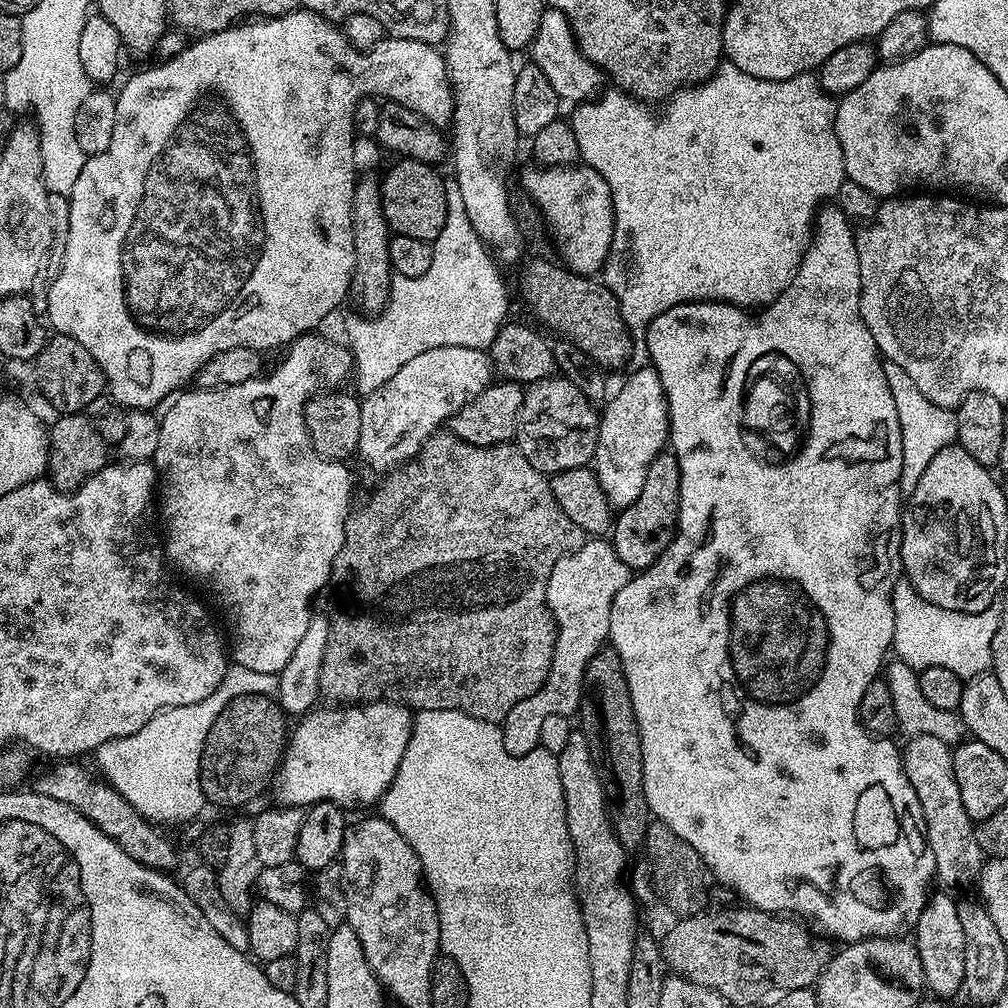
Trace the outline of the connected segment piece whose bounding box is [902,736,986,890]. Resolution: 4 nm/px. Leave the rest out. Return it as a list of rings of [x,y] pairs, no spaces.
[[[913,736],[907,741],[908,745],[903,745],[902,759],[904,762],[904,773],[910,782],[910,786],[914,786],[914,794],[918,794],[918,802],[922,806],[922,818],[924,819],[924,836],[928,839],[928,848],[934,854],[934,866],[936,867],[935,879],[941,880],[943,887],[952,890],[955,884],[964,884],[967,880],[975,881],[980,875],[982,865],[985,863],[986,857],[983,850],[978,846],[978,838],[976,837],[976,829],[974,821],[970,818],[970,814],[966,814],[966,806],[962,806],[962,794],[958,790],[958,778],[954,778],[954,758],[952,757],[953,749],[938,738],[930,738],[929,736]]]

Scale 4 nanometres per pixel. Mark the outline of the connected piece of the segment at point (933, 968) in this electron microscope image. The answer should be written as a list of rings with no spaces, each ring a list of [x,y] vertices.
[[[933,891],[924,903],[922,914],[914,926],[914,943],[920,953],[927,991],[940,998],[949,998],[948,996],[954,995],[955,992],[959,993],[964,986],[966,934],[962,934],[960,904],[952,901],[947,891],[939,891]]]

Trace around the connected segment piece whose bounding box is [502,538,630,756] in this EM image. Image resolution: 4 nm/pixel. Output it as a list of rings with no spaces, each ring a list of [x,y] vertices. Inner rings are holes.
[[[604,538],[585,539],[581,548],[558,561],[548,579],[546,602],[556,621],[556,645],[546,682],[530,698],[522,698],[502,721],[502,742],[511,756],[525,756],[541,747],[539,734],[548,712],[570,709],[580,691],[580,674],[590,658],[609,643],[610,610],[618,590],[626,586],[630,569]]]

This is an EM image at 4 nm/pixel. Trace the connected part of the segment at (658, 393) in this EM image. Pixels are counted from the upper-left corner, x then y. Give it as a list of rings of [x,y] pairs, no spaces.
[[[651,366],[638,369],[615,392],[616,389],[603,405],[605,408],[602,408],[594,471],[613,509],[623,510],[632,505],[634,498],[638,498],[638,494],[642,494],[648,463],[659,452],[665,451],[669,443],[668,399],[660,376]]]

